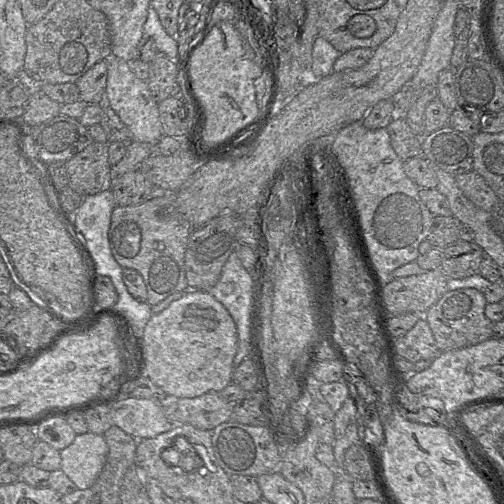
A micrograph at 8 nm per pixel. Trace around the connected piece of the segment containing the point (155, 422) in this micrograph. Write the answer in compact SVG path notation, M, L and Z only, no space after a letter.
M125 396L111 406L113 425L137 440L155 438L175 425L165 416L158 400Z

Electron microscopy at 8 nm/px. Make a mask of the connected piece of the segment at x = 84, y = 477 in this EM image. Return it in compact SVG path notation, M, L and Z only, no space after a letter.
M77 434L74 441L60 451L61 470L78 489L89 489L106 463L108 445L103 435Z

